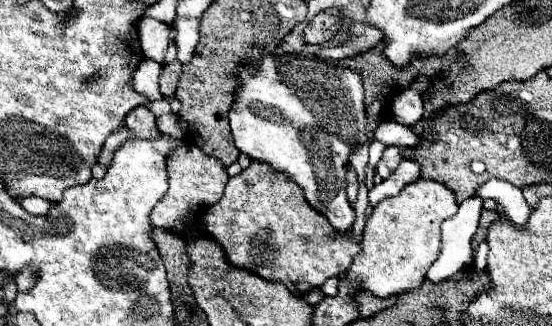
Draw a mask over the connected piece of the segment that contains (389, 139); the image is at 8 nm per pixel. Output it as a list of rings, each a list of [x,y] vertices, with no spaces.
[[[383,120],[377,128],[375,128],[375,140],[383,142],[385,146],[415,146],[419,142],[419,138],[411,132],[409,126],[401,126],[397,122],[389,122]]]

